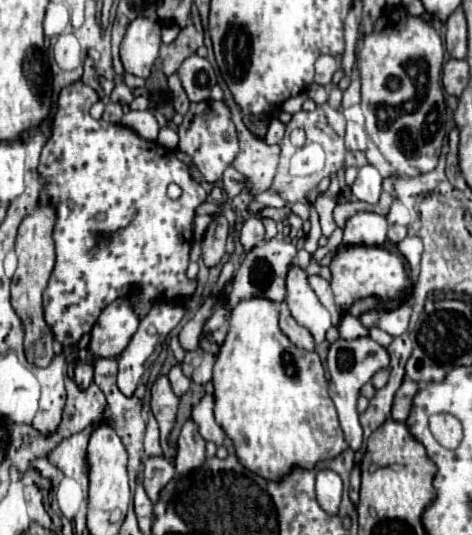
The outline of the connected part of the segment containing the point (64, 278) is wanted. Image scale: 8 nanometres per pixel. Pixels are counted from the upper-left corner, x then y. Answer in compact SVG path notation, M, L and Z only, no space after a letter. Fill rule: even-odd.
M81 81L61 91L53 133L43 147L37 167L57 215L53 229L57 261L43 293L43 309L53 337L63 347L75 347L79 339L91 331L99 313L119 297L129 299L137 315L145 317L153 303L183 303L193 297L197 289L197 279L189 279L185 271L189 265L195 207L207 199L207 191L201 183L191 179L187 165L175 157L175 151L169 151L155 141L141 139L125 125L93 119L89 109L97 101L97 93ZM171 183L177 183L183 189L183 195L175 201L167 197L167 187Z

